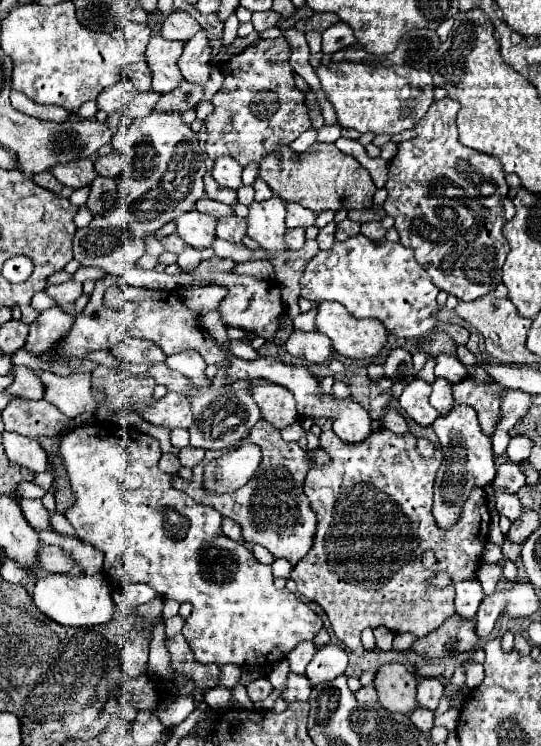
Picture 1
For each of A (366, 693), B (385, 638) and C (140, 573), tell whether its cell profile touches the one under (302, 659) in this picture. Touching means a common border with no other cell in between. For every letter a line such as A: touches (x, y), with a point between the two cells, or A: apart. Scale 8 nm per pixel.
A: apart
B: apart
C: touches (296, 646)

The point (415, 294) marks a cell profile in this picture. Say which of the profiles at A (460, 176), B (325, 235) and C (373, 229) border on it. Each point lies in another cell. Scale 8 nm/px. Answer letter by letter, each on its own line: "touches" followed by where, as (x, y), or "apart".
A: touches (420, 264)
B: touches (330, 249)
C: touches (371, 238)

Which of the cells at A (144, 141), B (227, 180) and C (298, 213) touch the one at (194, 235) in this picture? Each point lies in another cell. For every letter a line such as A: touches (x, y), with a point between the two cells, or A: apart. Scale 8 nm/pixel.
A: touches (182, 214)
B: apart
C: apart

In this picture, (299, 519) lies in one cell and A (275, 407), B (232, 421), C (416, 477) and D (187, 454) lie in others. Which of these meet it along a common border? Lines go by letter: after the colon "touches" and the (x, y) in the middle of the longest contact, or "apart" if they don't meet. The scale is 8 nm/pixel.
A: touches (270, 423)
B: touches (251, 428)
C: touches (314, 516)
D: touches (200, 461)

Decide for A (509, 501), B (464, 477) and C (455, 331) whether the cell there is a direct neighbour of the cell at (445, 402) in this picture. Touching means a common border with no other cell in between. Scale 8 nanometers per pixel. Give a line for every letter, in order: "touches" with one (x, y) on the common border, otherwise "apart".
A: apart
B: touches (449, 412)
C: apart

